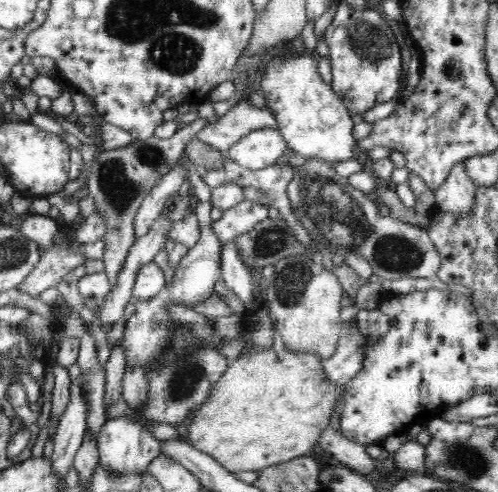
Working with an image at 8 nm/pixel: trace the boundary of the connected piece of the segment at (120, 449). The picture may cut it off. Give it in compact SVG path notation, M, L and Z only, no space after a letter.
M120 416L107 420L98 433L97 443L100 455L98 464L118 473L144 473L148 465L160 455L160 441L152 435L148 426L143 426L130 417Z

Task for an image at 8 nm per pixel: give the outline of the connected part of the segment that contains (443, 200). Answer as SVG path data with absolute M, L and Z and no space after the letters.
M466 160L457 162L446 181L434 192L436 207L452 215L474 213L478 186L466 173Z

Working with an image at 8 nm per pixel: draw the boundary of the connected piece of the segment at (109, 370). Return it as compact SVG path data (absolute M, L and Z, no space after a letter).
M122 339L117 341L109 356L108 361L103 365L105 369L105 394L104 408L116 402L122 397L123 376L126 370L126 353L122 349Z

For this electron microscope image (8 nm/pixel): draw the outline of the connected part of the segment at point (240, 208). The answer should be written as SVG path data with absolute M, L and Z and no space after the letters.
M244 200L228 211L224 211L222 218L213 225L214 237L225 244L233 240L235 236L248 232L258 224L270 218L271 208L264 204Z

